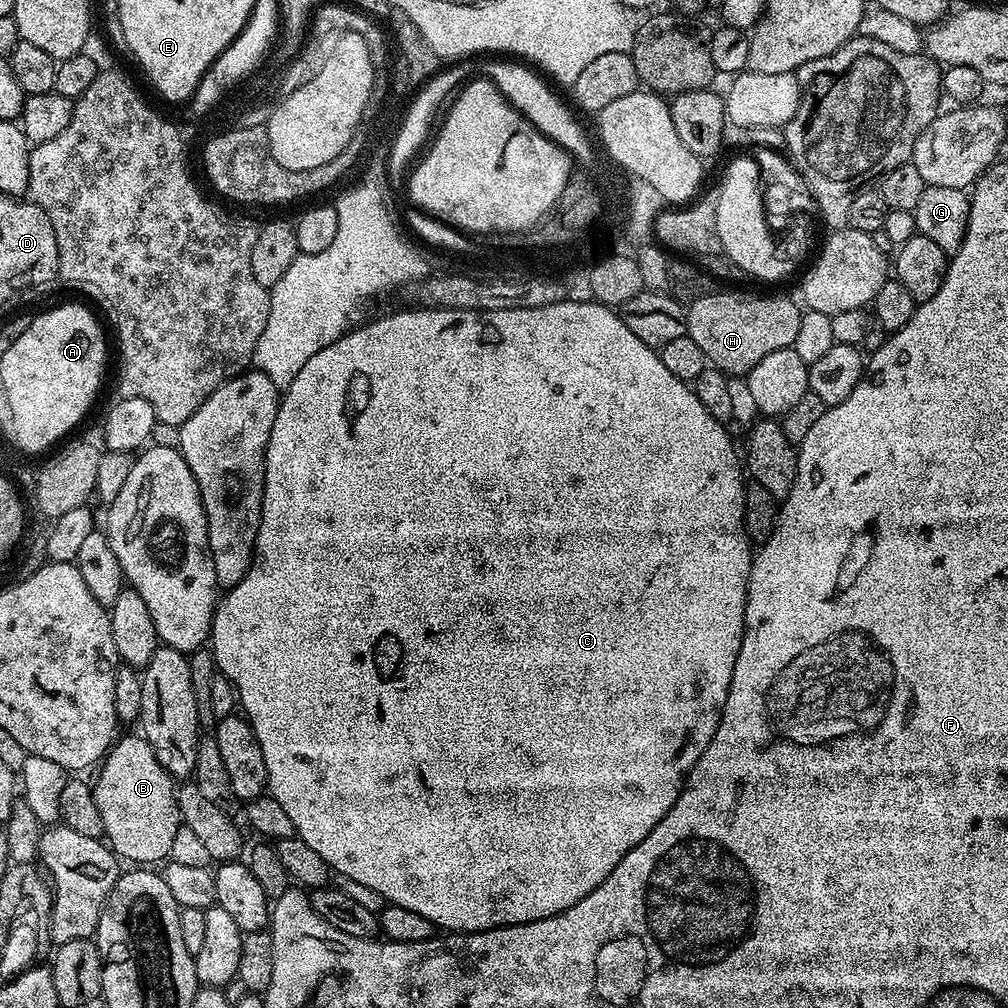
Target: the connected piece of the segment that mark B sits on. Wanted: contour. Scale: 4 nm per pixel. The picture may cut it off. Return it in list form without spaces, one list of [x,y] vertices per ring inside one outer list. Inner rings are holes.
[[[121,735],[108,749],[99,765],[100,777],[94,780],[94,791],[98,810],[102,814],[104,836],[112,851],[121,861],[133,860],[133,865],[136,866],[156,866],[159,860],[164,862],[169,859],[170,845],[174,842],[174,834],[178,834],[178,830],[182,826],[179,806],[176,801],[178,788],[172,775],[162,766],[162,762],[158,762],[158,758],[154,758],[154,750],[150,750],[143,735],[135,735]]]

